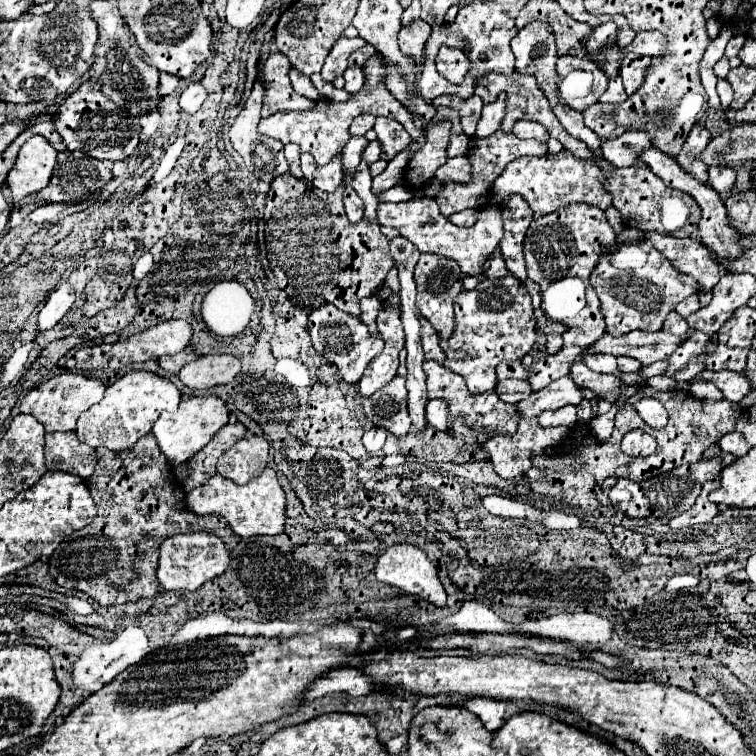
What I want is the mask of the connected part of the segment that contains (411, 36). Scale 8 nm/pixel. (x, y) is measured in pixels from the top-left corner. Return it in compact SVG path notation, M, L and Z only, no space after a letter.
M416 20L412 26L402 28L398 34L398 46L402 50L402 54L410 56L416 64L416 72L420 72L420 64L424 62L424 44L430 38L430 26L426 26L426 22Z

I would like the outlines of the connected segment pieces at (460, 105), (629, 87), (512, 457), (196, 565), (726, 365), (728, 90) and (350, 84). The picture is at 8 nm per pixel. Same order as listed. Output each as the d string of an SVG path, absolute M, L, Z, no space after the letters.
M446 94L446 96L438 96L436 100L432 100L432 106L448 106L452 110L456 110L460 114L462 120L462 128L464 132L472 138L476 132L476 124L480 120L480 110L482 110L482 100L480 96L470 96L466 100L460 100L460 96L454 94Z
M626 54L620 66L620 78L624 82L626 94L634 94L638 90L638 84L642 84L642 76L646 74L648 66L650 66L650 58L638 54Z
M522 418L518 424L518 434L514 436L494 436L486 442L490 452L490 462L502 478L524 476L532 466L532 456L542 454L546 446L564 440L568 428L544 428L536 418Z
M194 532L186 536L166 538L160 546L160 564L158 580L166 590L198 590L204 582L220 576L230 564L228 550L224 542L218 542L218 536L206 532Z
M718 344L716 352L710 354L710 358L706 358L706 368L708 370L734 370L734 372L742 372L746 366L746 358L748 358L750 350L748 348L728 348Z
M718 80L718 94L720 94L720 104L724 108L728 108L730 102L732 102L732 86L730 86L730 82Z
M348 68L344 72L344 78L346 78L346 86L344 90L350 92L350 94L356 94L362 90L362 84L364 84L364 72L360 68Z

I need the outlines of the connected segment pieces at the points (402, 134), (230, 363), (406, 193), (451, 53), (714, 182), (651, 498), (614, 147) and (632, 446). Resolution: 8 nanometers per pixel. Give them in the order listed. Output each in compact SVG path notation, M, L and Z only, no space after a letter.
M376 118L374 130L378 134L378 142L382 144L382 150L392 160L398 152L402 152L410 144L410 134L404 130L402 124L398 124L394 118Z
M200 356L198 360L186 364L180 370L180 380L188 388L202 390L218 384L230 384L240 372L240 362L236 356Z
M394 186L394 188L386 190L386 192L382 192L380 200L388 200L388 202L406 202L406 200L410 200L412 196L414 196L414 194L412 194L410 188L406 188L406 186Z
M442 46L436 54L436 70L452 84L462 84L464 76L468 74L470 62L468 56L460 48Z
M714 166L708 170L708 174L710 174L710 186L714 186L714 190L718 194L728 194L734 188L734 182L736 182L736 170L734 168Z
M716 456L710 460L700 460L694 464L678 466L672 472L650 478L646 482L632 482L632 480L620 478L616 482L616 486L608 492L608 498L614 508L622 510L630 518L648 518L648 516L674 518L678 514L686 512L690 506L694 506L694 502L702 490L702 484L708 480L716 480L720 470L722 470L722 460Z
M628 130L618 138L604 140L602 138L602 154L614 166L634 166L638 162L638 154L644 148L650 148L650 136L640 130Z
M630 430L622 438L622 452L628 456L650 456L656 450L656 442L642 430Z

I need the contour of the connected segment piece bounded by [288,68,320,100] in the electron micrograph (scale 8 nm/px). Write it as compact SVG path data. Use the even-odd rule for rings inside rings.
M290 68L288 76L290 76L290 82L292 82L292 88L294 88L298 94L302 94L302 96L306 96L306 98L314 98L314 100L320 98L320 94L318 94L318 90L314 88L314 84L310 82L310 78L306 78L304 74L300 74L300 72L294 70L294 68Z

